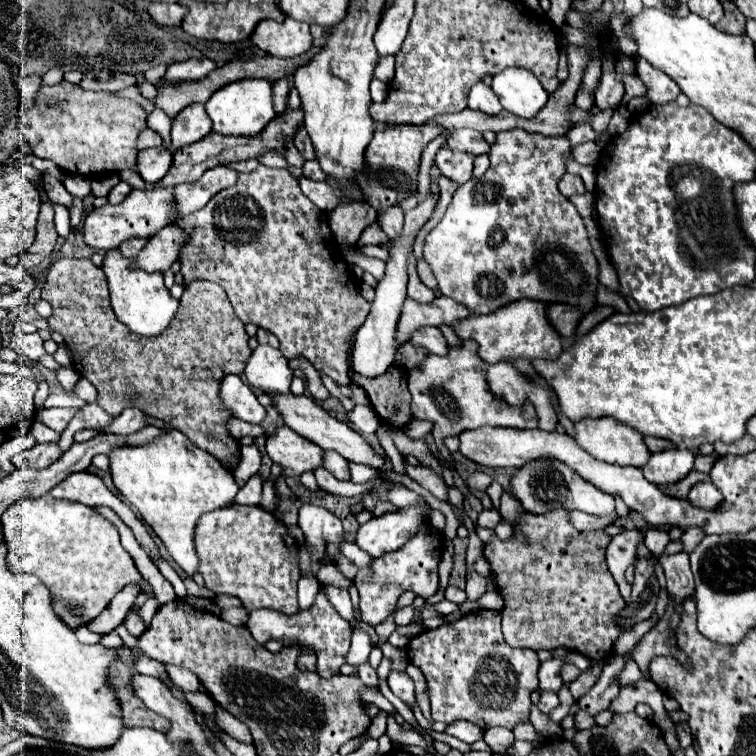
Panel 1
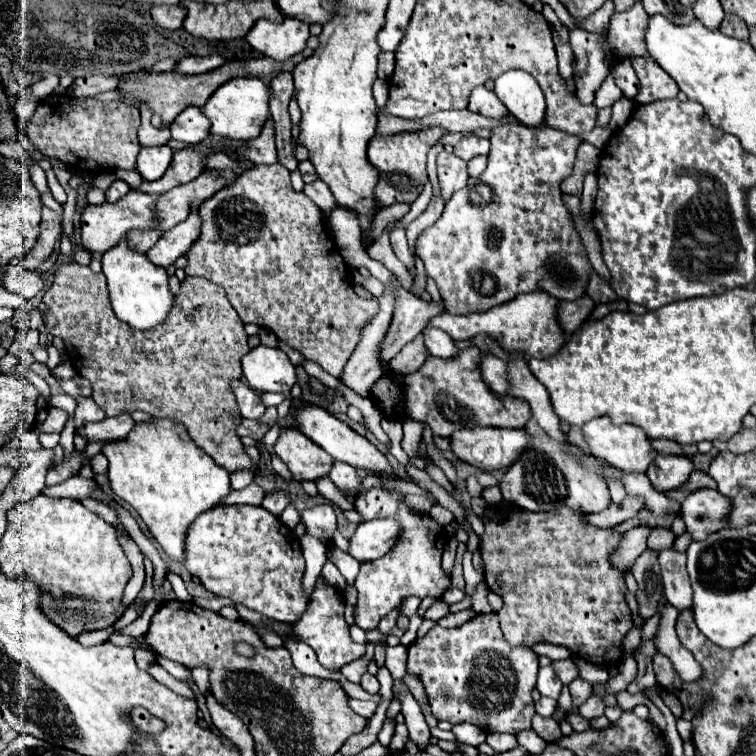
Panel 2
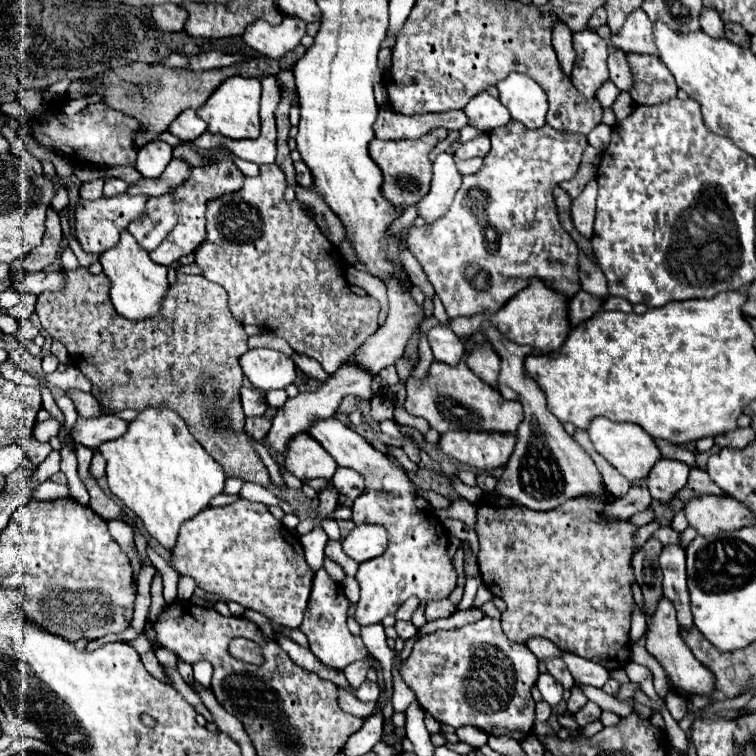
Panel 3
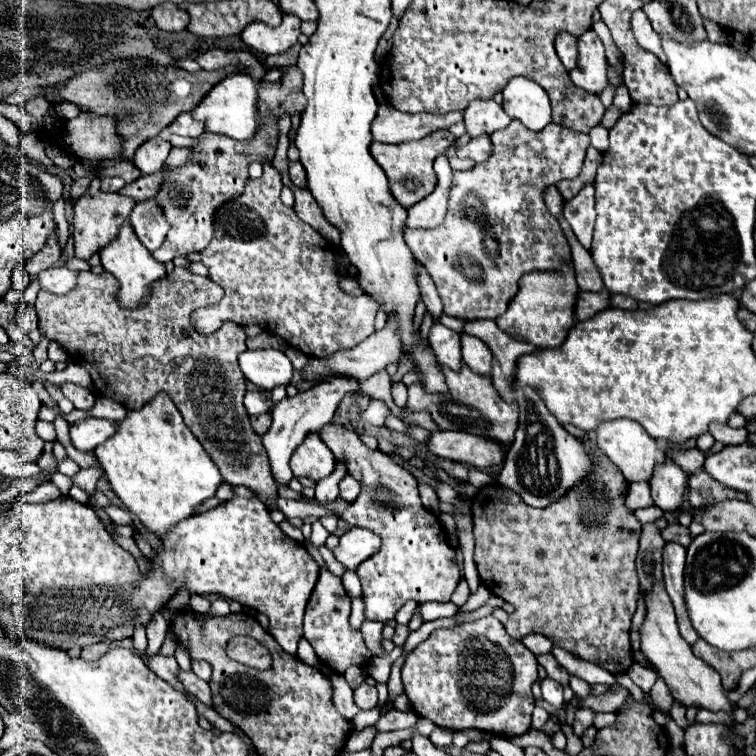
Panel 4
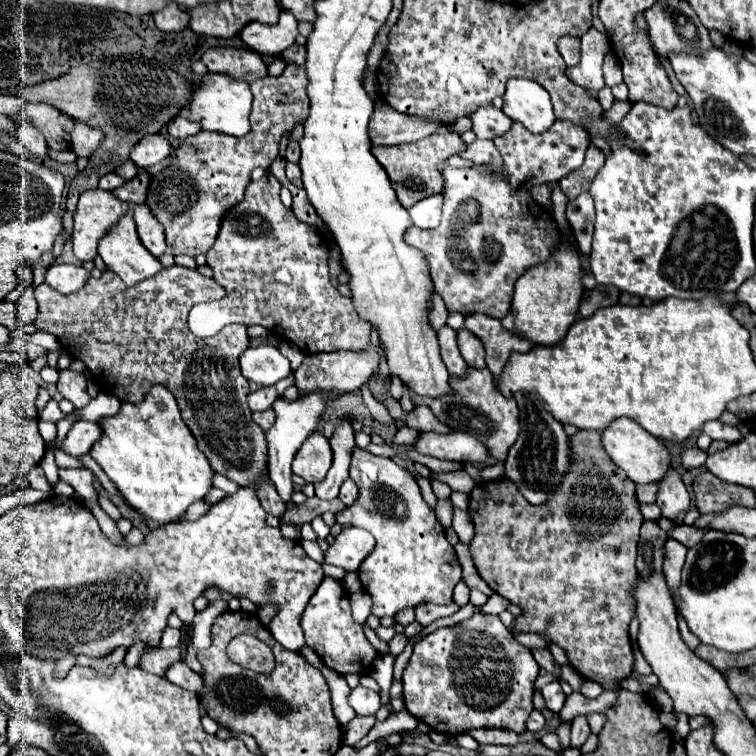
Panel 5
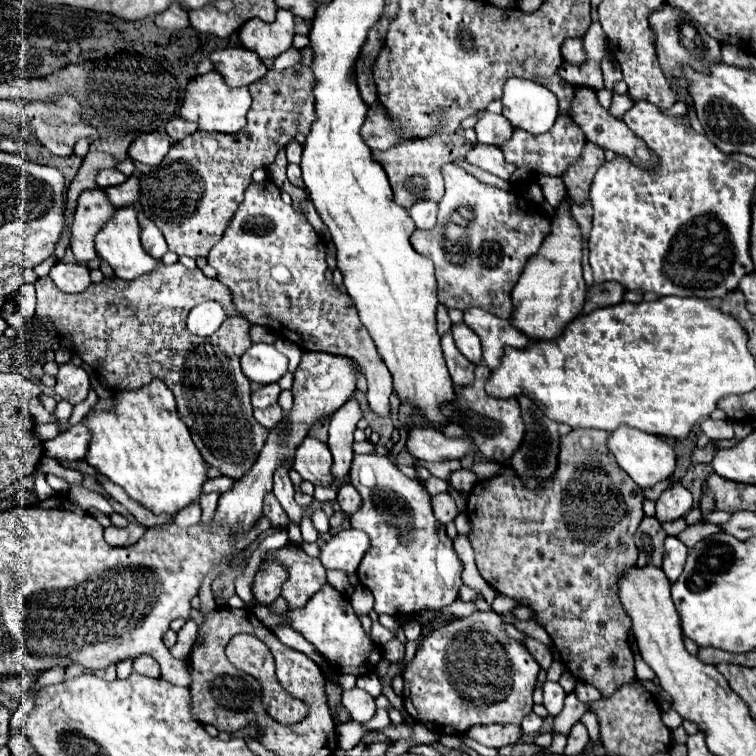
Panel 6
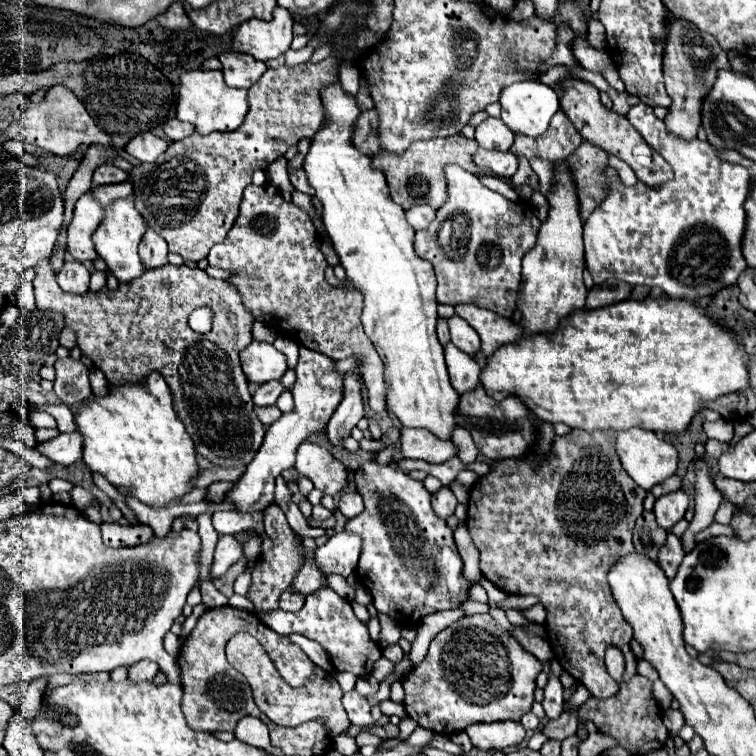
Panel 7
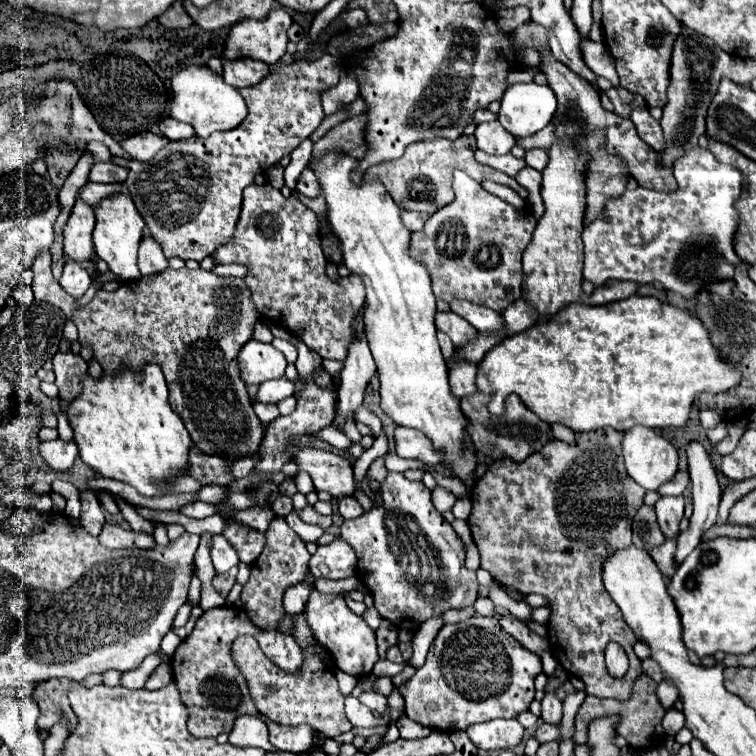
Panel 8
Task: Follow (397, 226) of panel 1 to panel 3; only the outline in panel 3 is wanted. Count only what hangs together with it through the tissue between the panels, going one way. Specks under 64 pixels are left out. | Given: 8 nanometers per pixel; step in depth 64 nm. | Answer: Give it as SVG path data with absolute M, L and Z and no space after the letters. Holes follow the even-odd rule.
M408 248L402 250L402 264L404 264L404 268L406 268L406 272L408 272L412 284L418 286L418 288L428 296L428 298L434 298L434 286L430 284L428 276L424 274L420 262L418 262L410 252L408 252Z

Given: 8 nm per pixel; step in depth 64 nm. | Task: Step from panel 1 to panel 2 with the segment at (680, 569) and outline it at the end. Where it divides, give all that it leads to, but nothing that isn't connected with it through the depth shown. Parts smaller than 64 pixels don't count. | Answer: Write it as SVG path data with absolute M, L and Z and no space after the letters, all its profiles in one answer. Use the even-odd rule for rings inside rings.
M674 548L660 552L662 584L666 600L678 610L688 610L692 606L692 588L686 572L686 554L676 552Z

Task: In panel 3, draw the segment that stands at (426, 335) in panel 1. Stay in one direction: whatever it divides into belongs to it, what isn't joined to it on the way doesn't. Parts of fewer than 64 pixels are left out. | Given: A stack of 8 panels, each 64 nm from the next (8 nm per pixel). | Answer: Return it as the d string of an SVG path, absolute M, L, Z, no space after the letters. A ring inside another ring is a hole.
M434 326L428 332L428 340L436 362L444 362L444 364L460 362L464 354L464 342L448 326Z

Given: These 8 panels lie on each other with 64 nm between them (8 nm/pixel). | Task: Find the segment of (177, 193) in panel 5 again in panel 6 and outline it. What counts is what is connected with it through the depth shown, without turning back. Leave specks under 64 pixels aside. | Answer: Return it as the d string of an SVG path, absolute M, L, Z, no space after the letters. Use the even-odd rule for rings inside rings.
M296 64L286 70L268 70L264 78L250 86L252 108L248 124L236 134L194 132L176 142L164 160L148 174L140 174L142 212L156 222L168 242L168 250L178 256L208 256L234 218L252 172L266 168L278 150L286 148L296 134L308 134L316 122L314 104L316 76L312 68Z

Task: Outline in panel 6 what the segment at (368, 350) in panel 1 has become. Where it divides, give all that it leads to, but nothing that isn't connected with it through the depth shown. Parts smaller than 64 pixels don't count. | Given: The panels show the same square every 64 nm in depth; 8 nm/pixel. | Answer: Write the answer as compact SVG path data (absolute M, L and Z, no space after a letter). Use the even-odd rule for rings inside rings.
M286 468L276 470L276 474L274 474L274 490L272 492L274 492L276 500L280 502L280 506L284 508L284 512L288 514L290 522L294 522L294 524L300 526L302 508L294 500L294 486L292 486L292 482L288 478L288 470Z

